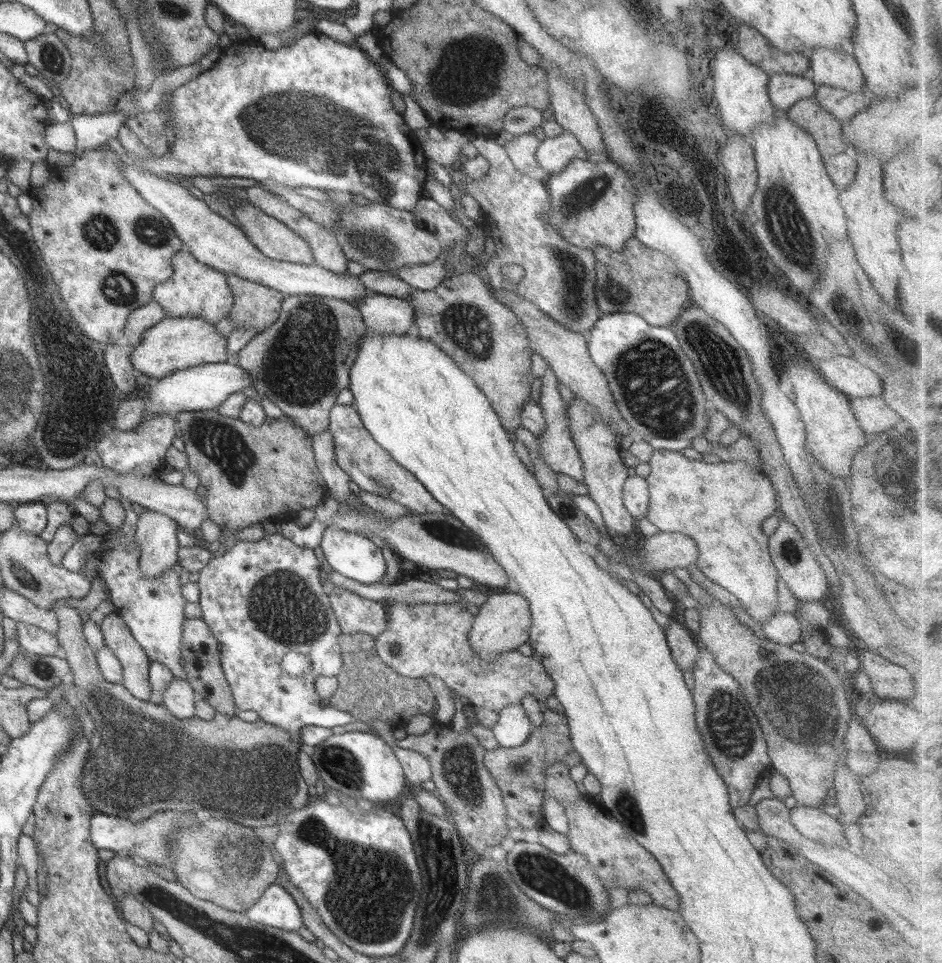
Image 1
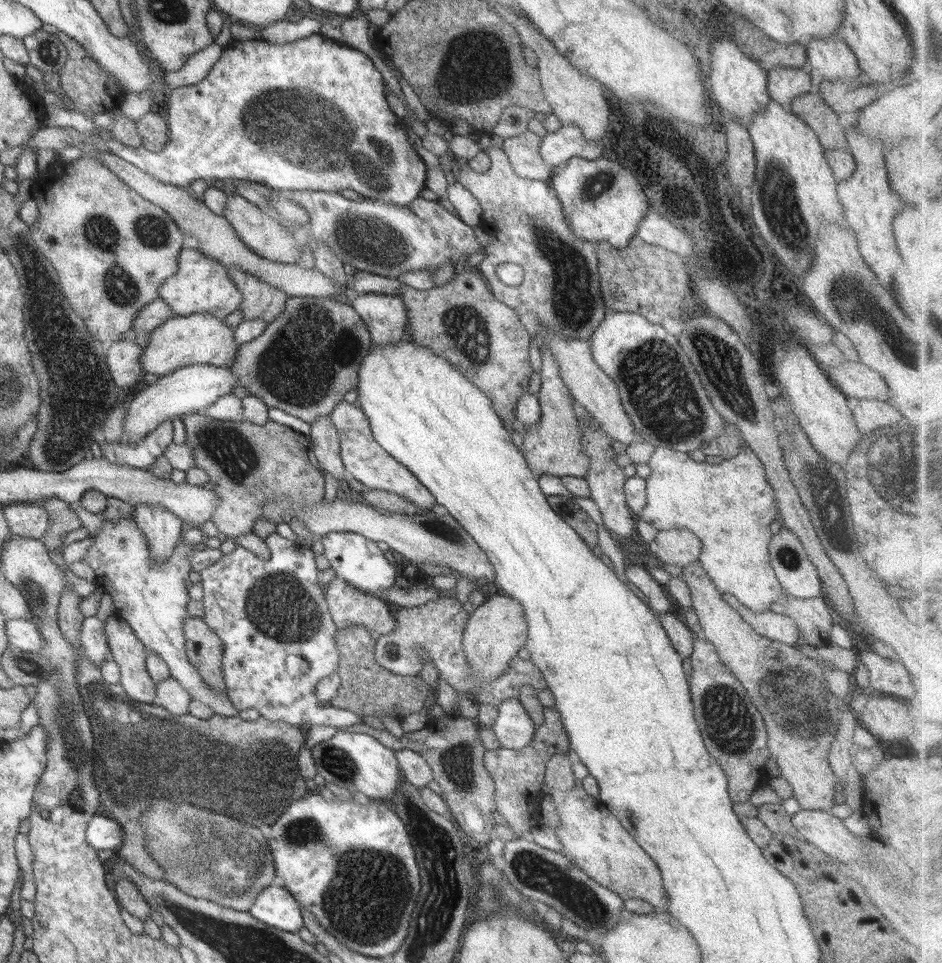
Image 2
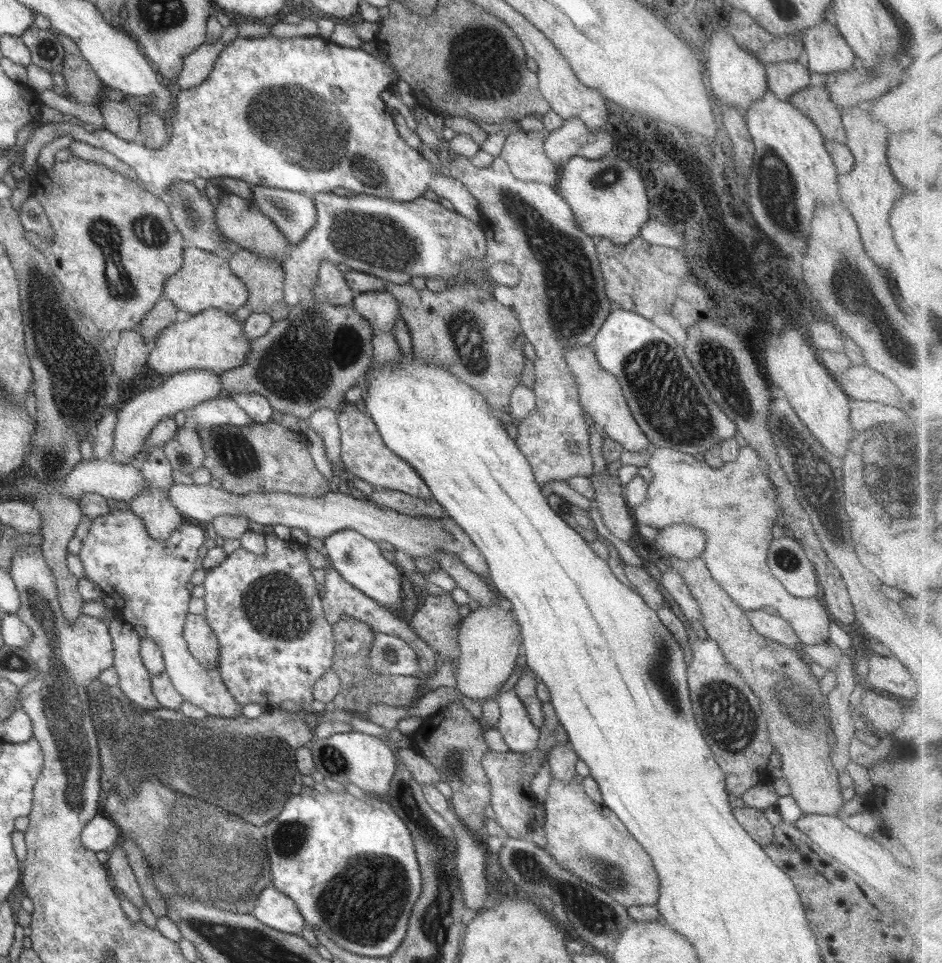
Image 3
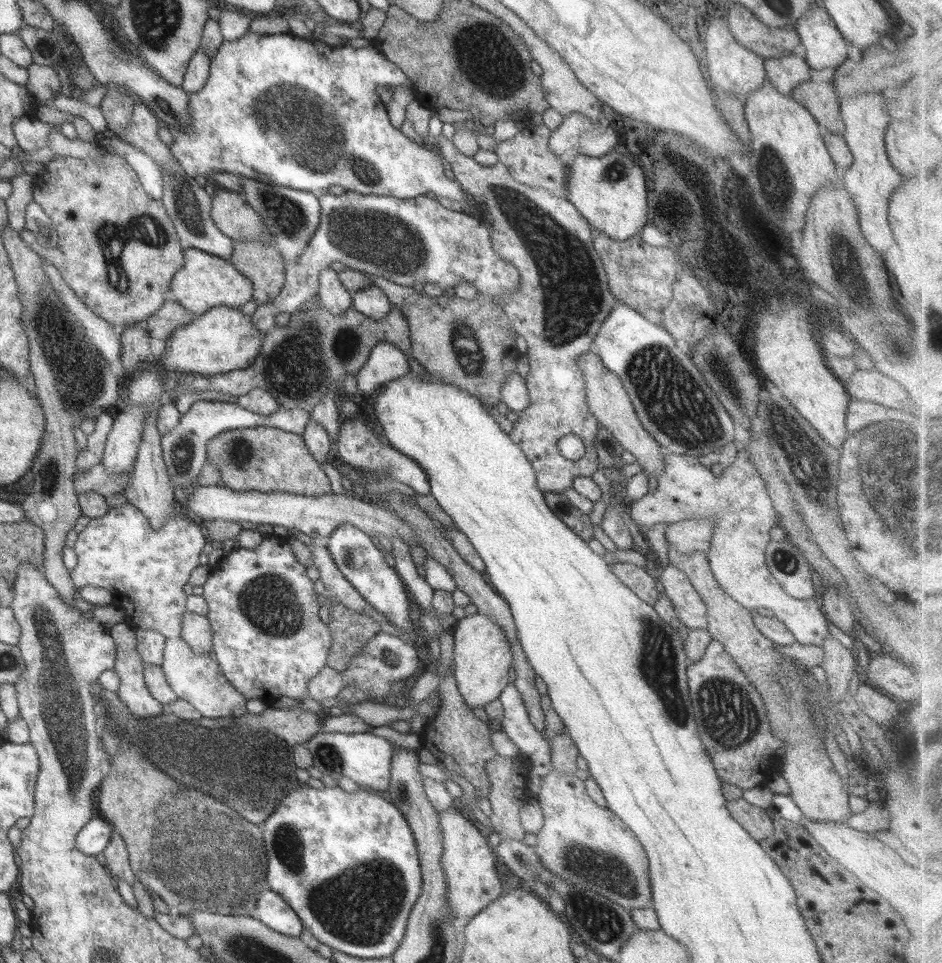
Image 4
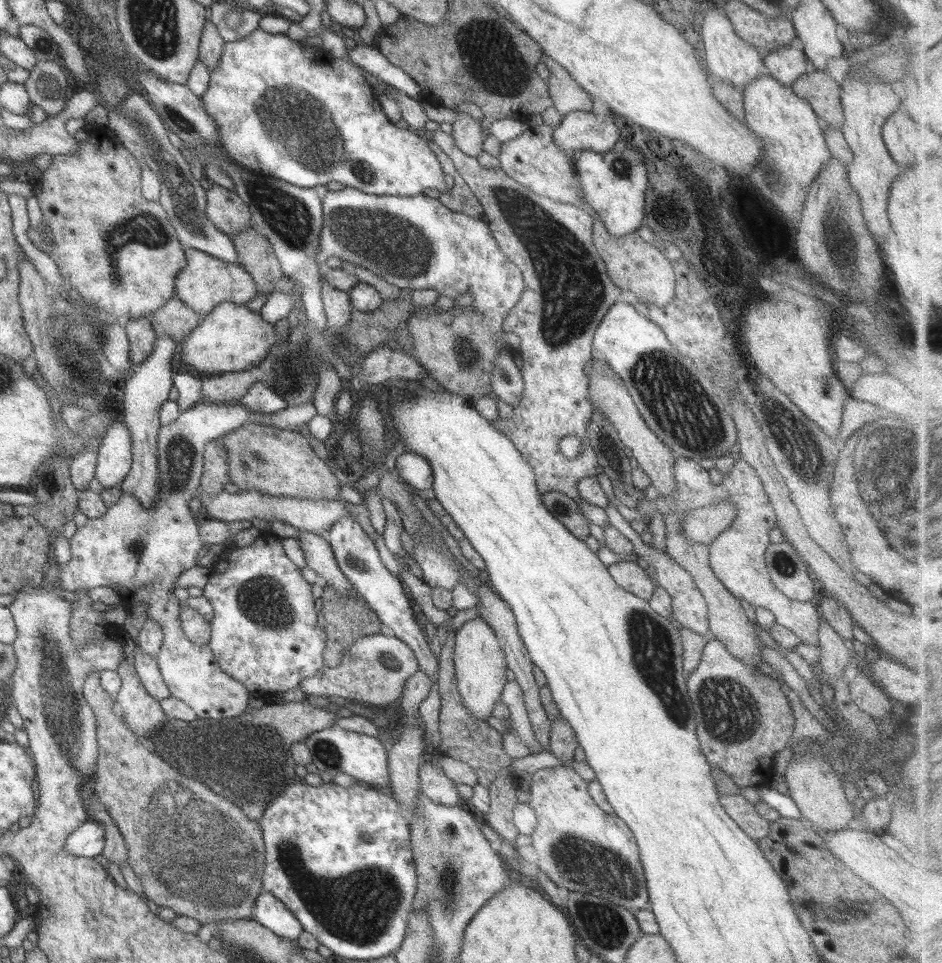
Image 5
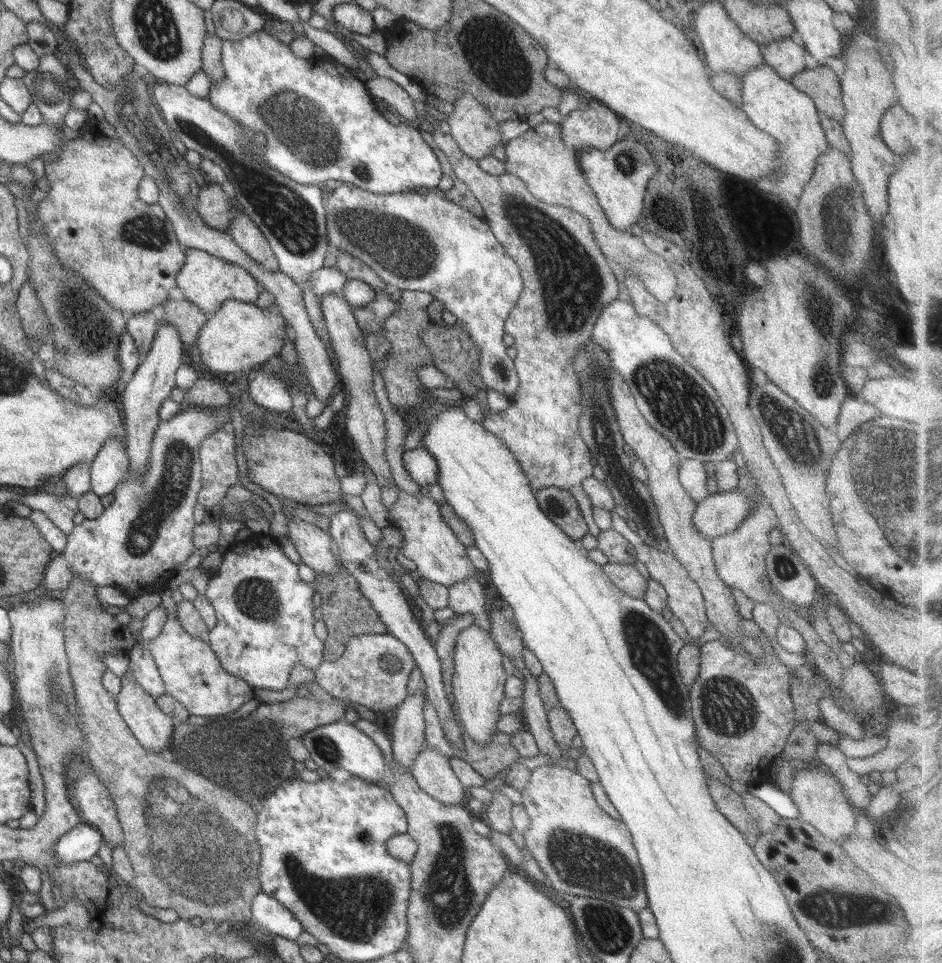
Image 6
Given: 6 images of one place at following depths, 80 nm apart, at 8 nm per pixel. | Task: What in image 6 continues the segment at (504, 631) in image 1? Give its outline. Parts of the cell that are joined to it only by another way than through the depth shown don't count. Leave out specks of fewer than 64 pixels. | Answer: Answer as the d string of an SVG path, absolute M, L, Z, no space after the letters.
M476 625L468 626L460 632L455 644L452 677L452 698L456 702L460 724L466 732L480 744L487 745L491 734L496 732L496 723L500 719L500 702L505 700L505 683L508 674L502 667L503 653L497 647L491 635Z

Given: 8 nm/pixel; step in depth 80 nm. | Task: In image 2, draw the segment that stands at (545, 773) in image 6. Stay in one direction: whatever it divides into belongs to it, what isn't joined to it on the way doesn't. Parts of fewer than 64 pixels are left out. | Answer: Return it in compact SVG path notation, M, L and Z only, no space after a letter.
M577 786L564 792L552 789L551 796L556 804L554 811L560 816L560 826L554 829L554 834L564 845L562 854L566 858L574 861L591 879L626 900L648 901L661 911L669 905L659 866L599 798L590 796Z

